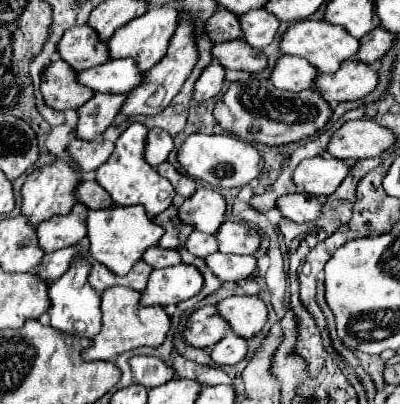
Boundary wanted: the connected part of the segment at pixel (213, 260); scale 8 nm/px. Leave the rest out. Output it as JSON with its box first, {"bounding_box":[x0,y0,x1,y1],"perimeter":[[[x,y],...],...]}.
{"bounding_box":[205,254,257,282],"perimeter":[[[209,254],[205,258],[207,268],[221,280],[221,282],[239,282],[249,278],[249,274],[255,270],[257,260],[255,256],[231,256],[231,254]]]}

